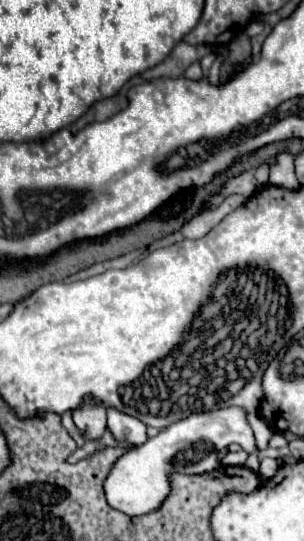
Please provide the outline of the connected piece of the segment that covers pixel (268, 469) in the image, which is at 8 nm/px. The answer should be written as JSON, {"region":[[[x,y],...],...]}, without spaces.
{"region":[[[264,458],[260,462],[259,474],[266,480],[272,478],[279,468],[279,464],[276,459]]]}

